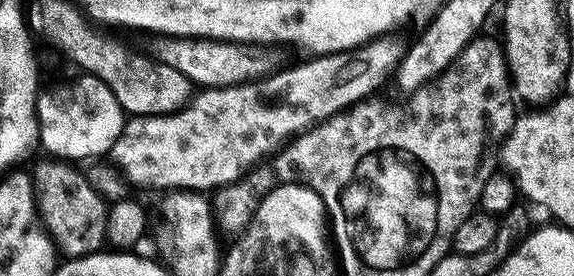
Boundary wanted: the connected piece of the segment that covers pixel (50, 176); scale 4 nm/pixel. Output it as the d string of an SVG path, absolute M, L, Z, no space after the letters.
M47 160L31 170L37 217L54 246L66 259L98 253L106 245L107 204L91 188L88 177L65 160Z

